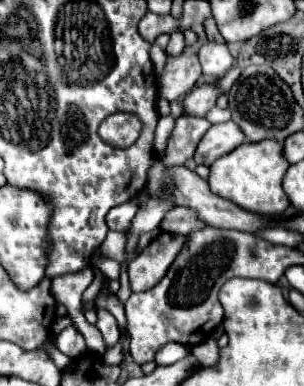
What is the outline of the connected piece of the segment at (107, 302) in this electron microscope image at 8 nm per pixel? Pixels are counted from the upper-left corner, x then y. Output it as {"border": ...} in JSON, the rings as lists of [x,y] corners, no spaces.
{"border":[[[107,284],[103,286],[103,290],[99,292],[99,298],[97,298],[97,306],[99,308],[105,308],[105,310],[109,310],[115,318],[117,318],[117,322],[119,322],[119,326],[121,328],[125,328],[125,312],[123,312],[123,306],[121,306],[121,302],[117,300],[117,296],[103,296],[107,292]]]}

